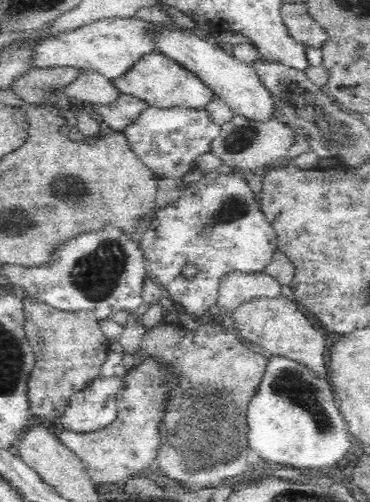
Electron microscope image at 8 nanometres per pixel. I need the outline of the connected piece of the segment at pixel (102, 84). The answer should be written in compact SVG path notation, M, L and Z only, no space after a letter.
M81 69L75 79L67 85L65 95L75 97L79 101L87 101L94 105L111 105L112 101L120 94L110 83L110 79L97 71Z

